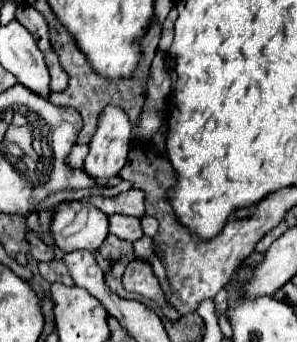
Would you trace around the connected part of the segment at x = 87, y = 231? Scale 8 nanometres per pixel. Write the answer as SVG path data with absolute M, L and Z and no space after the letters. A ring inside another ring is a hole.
M60 203L54 207L54 222L52 234L56 236L56 244L66 250L98 250L108 234L108 218L98 208L83 203ZM82 210L87 210L86 226L71 225L76 215Z

